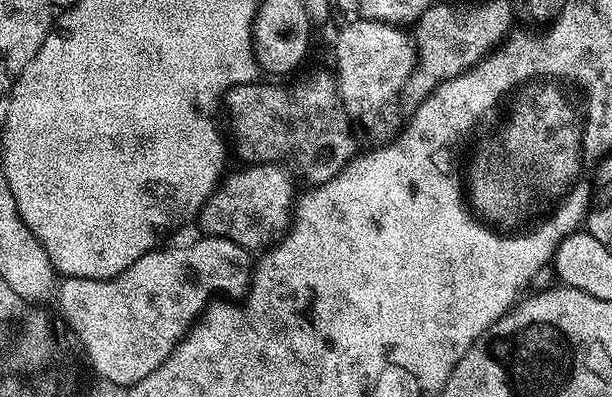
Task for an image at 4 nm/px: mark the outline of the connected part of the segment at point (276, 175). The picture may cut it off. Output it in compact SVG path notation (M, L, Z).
M253 163L250 166L242 173L224 178L202 206L199 220L205 228L202 230L210 237L231 239L231 243L250 251L265 251L289 231L295 208L295 177L281 163Z

